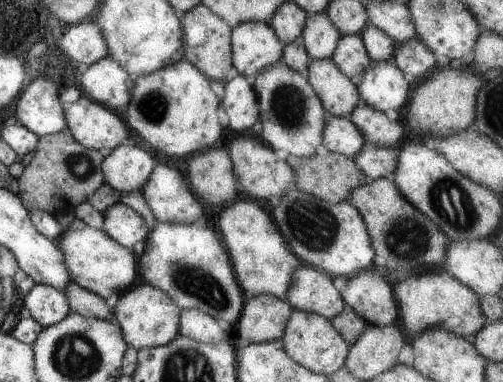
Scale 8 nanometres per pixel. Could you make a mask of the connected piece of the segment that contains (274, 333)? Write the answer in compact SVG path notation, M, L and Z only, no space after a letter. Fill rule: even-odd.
M260 295L245 299L237 324L239 343L258 344L281 340L287 320L294 312L286 301Z

